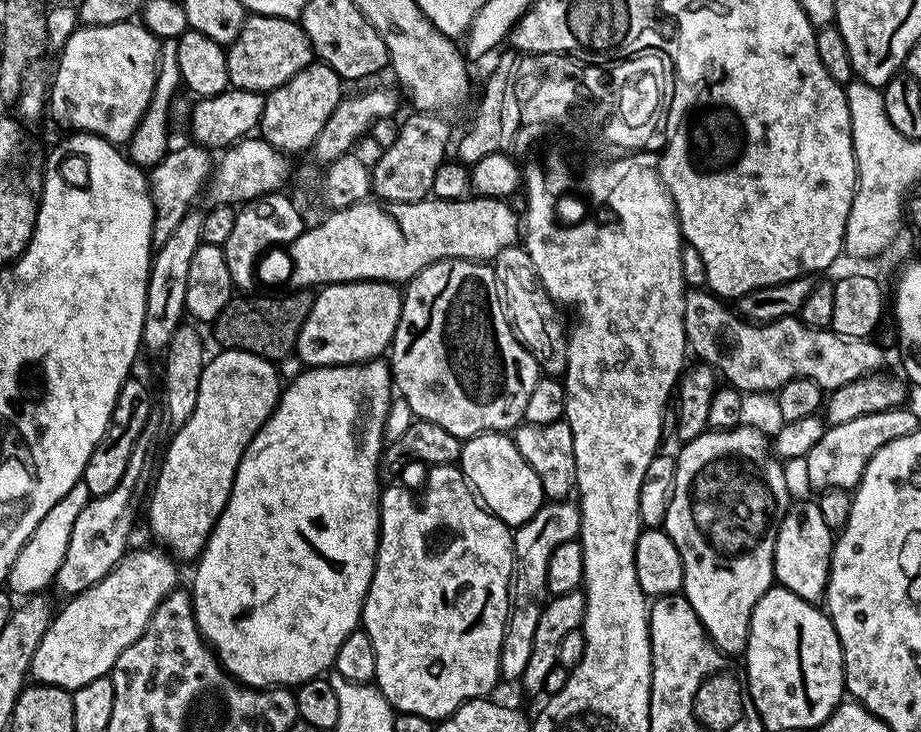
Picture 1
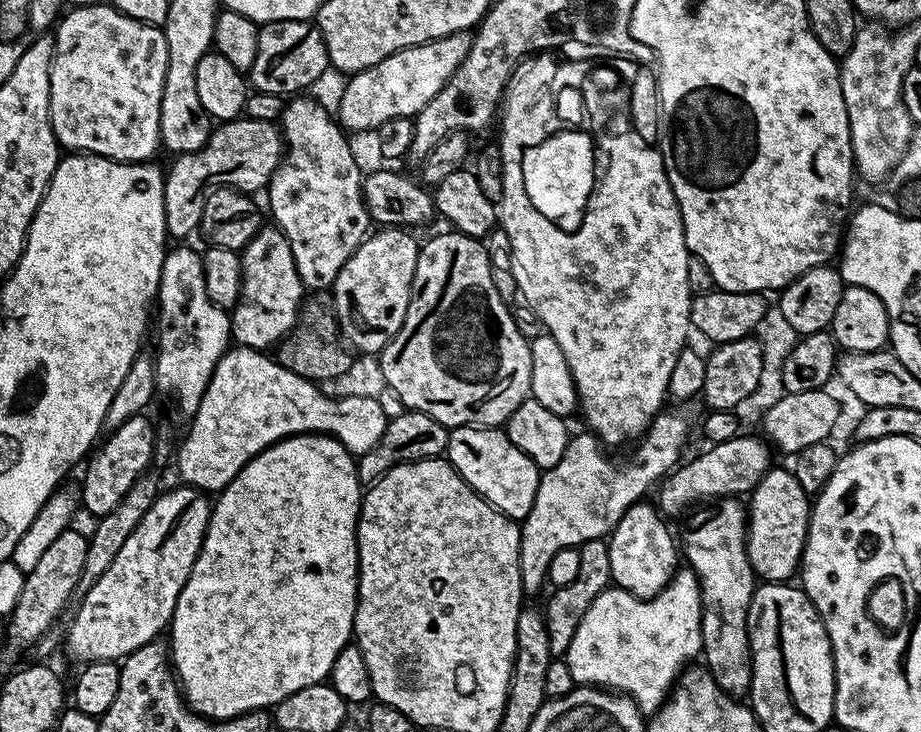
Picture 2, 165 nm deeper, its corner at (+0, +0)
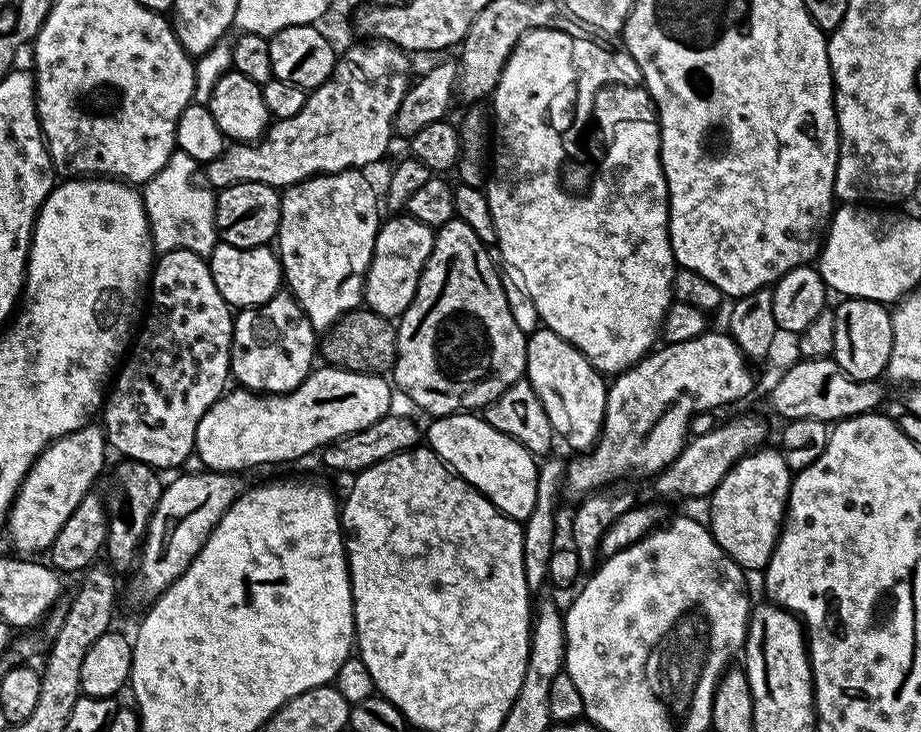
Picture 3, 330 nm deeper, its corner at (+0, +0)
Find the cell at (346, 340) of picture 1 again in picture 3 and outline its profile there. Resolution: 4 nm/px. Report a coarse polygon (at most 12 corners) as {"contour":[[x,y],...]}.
{"contour":[[392,214],[376,231],[364,304],[399,318],[436,233]]}

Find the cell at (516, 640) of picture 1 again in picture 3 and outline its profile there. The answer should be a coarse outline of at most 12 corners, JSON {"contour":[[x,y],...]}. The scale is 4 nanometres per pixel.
{"contour":[[727,331],[665,343],[608,384],[567,491],[655,477],[689,424],[752,392]]}

